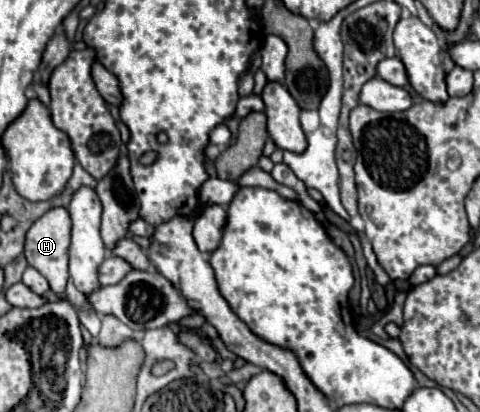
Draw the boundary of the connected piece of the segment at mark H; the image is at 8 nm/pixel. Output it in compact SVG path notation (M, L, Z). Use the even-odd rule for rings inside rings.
M56 207L42 215L28 231L26 235L26 249L24 255L28 263L40 271L48 283L50 289L60 297L66 299L66 283L68 283L68 245L70 245L70 215L64 207Z

